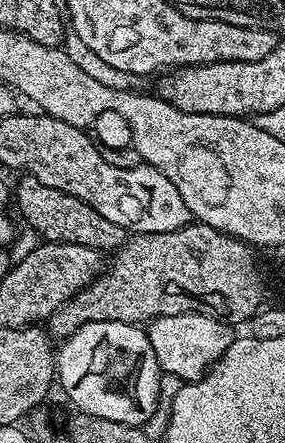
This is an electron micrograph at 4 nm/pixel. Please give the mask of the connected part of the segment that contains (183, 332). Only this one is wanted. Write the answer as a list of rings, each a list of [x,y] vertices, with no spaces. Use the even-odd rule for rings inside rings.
[[[198,312],[164,316],[152,321],[147,331],[162,373],[175,374],[182,382],[200,380],[221,359],[235,338],[234,329],[225,321]]]

